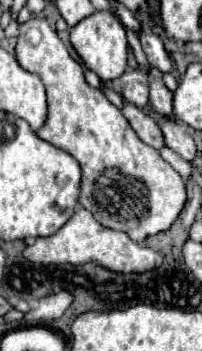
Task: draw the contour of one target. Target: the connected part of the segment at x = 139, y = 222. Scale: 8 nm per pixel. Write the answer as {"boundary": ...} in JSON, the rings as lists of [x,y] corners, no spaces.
{"boundary":[[[44,18],[20,24],[16,60],[24,70],[40,76],[48,94],[48,120],[38,136],[74,156],[82,166],[80,204],[102,226],[122,230],[134,242],[170,230],[186,204],[184,180],[152,146],[136,136],[120,108],[84,80],[82,66],[72,60]]]}

